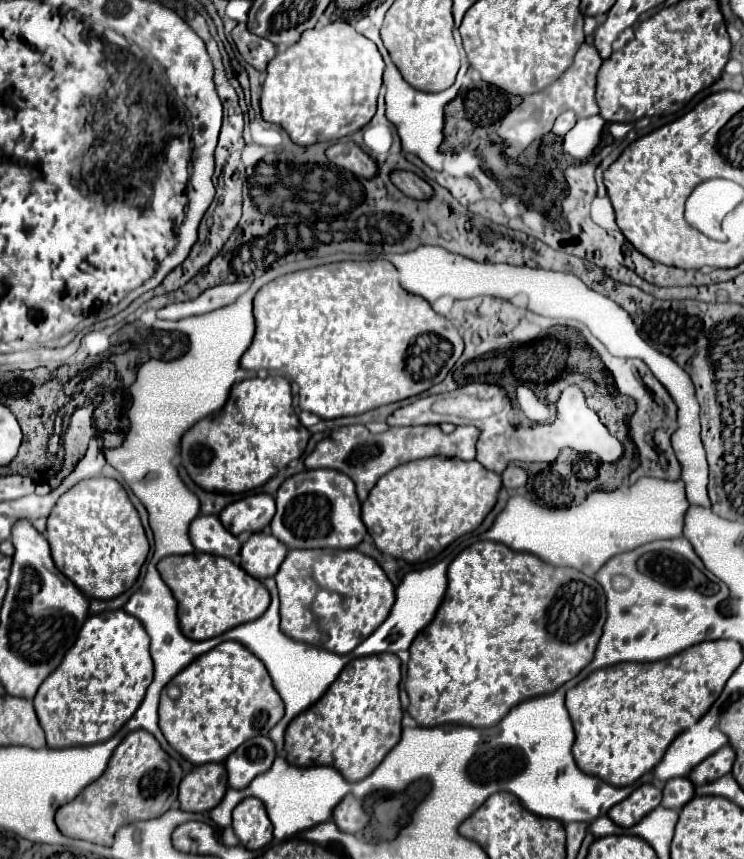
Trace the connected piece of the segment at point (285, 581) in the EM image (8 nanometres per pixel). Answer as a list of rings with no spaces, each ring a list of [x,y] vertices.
[[[290,550],[274,576],[280,592],[282,632],[294,640],[336,652],[352,652],[388,616],[394,586],[374,558],[358,550]]]

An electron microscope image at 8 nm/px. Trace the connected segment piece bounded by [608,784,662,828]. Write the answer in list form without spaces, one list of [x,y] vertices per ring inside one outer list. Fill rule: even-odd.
[[[642,784],[624,802],[612,806],[608,816],[618,826],[630,828],[636,822],[640,822],[648,812],[652,812],[656,806],[660,806],[660,802],[662,802],[662,790],[654,784]]]

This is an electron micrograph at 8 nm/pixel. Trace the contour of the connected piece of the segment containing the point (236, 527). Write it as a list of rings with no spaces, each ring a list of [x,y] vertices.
[[[250,494],[238,502],[228,504],[220,512],[220,520],[234,534],[260,532],[266,528],[274,516],[276,504],[270,494]]]

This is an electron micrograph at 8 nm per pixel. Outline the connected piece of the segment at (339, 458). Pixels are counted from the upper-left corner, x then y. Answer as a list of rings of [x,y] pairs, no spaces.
[[[354,424],[336,430],[334,436],[328,436],[318,442],[314,452],[306,456],[304,464],[308,470],[314,468],[332,468],[350,476],[356,484],[356,494],[360,502],[366,500],[372,486],[380,476],[390,472],[394,466],[406,464],[410,460],[428,458],[428,456],[456,456],[460,460],[472,460],[476,456],[476,442],[480,430],[476,426],[456,426],[452,434],[444,434],[438,426],[406,426],[406,428],[388,428],[382,434],[368,432],[366,426]]]

